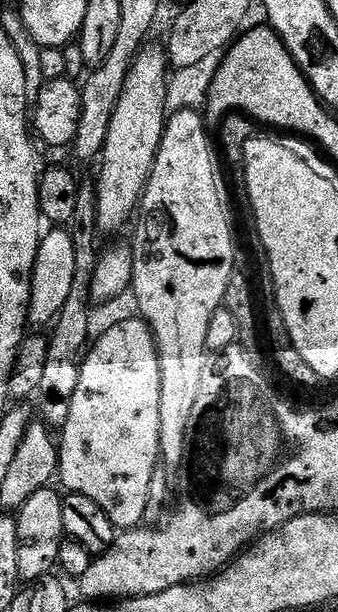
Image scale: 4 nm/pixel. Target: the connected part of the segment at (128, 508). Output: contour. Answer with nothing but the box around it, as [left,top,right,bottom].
[58,316,160,531]

